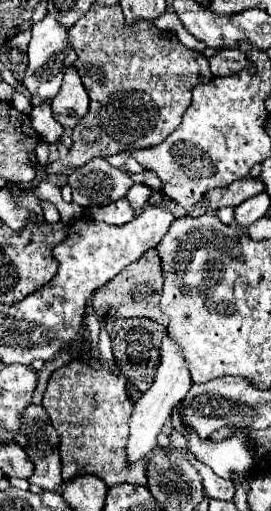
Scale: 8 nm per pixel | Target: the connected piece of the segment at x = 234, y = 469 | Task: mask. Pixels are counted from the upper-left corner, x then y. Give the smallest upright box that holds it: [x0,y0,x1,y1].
[171,406,255,482]

